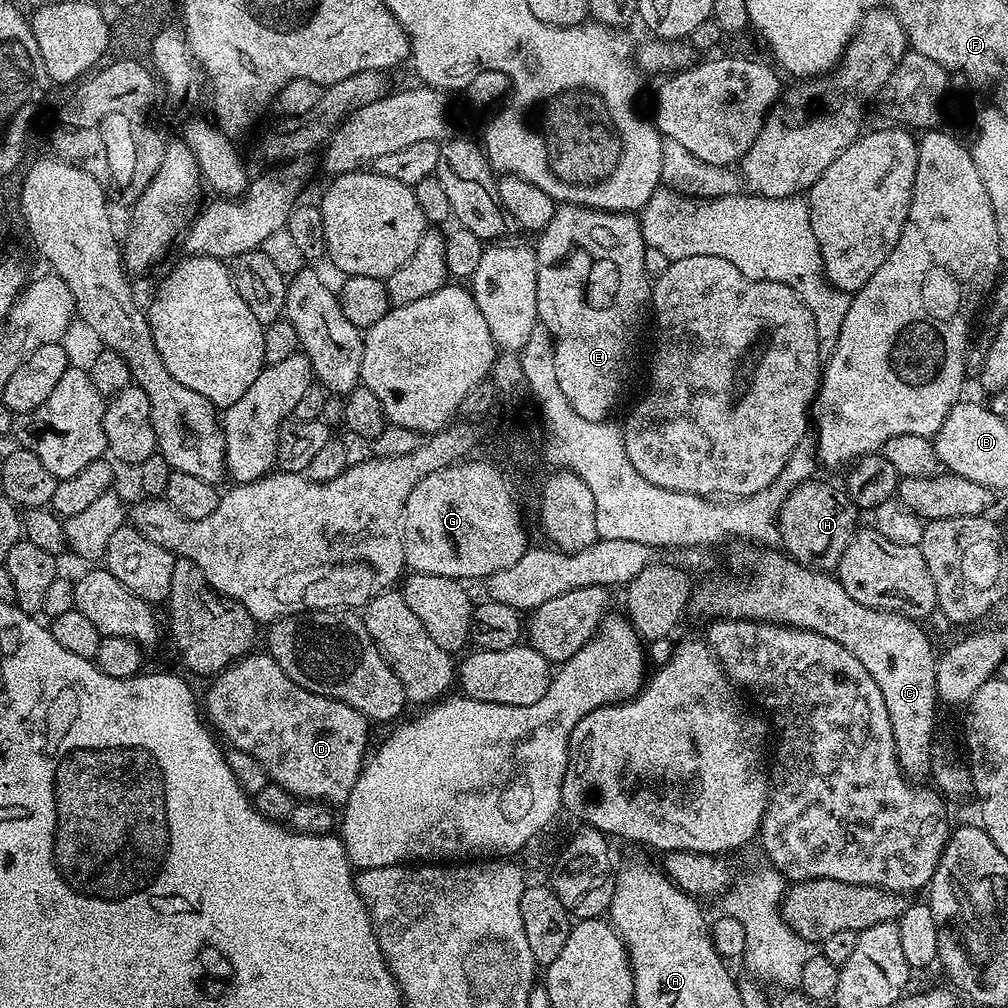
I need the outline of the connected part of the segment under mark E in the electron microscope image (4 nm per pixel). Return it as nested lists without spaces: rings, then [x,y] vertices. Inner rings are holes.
[[[560,204],[556,209],[554,218],[550,218],[550,222],[546,222],[546,226],[538,233],[534,240],[534,247],[536,249],[536,269],[538,270],[538,320],[539,323],[544,324],[546,330],[549,331],[549,334],[553,338],[553,348],[554,348],[554,365],[555,365],[555,376],[558,377],[559,389],[563,391],[563,396],[570,402],[570,405],[573,406],[575,413],[579,417],[586,418],[587,421],[591,422],[600,422],[607,421],[609,419],[608,411],[616,404],[616,399],[620,396],[620,375],[624,372],[624,363],[628,360],[628,351],[636,344],[636,339],[640,336],[640,327],[644,324],[644,316],[649,315],[650,312],[650,301],[652,299],[652,284],[650,283],[650,277],[648,271],[646,270],[646,264],[644,262],[644,249],[646,247],[644,239],[642,238],[642,230],[640,229],[639,219],[631,212],[603,212],[597,208],[583,208],[577,204]]]

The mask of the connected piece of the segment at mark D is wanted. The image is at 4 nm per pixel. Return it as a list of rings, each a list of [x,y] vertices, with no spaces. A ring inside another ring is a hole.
[[[249,654],[244,656],[242,659],[236,661],[232,667],[225,668],[223,672],[219,673],[219,675],[209,683],[202,704],[206,709],[206,716],[210,721],[211,727],[215,729],[221,737],[224,735],[225,738],[229,740],[227,743],[231,745],[231,747],[237,748],[238,750],[246,750],[246,754],[250,754],[250,758],[254,758],[262,766],[262,770],[266,770],[269,781],[278,786],[282,786],[282,790],[289,792],[297,801],[321,800],[323,804],[343,806],[350,798],[350,790],[354,790],[354,782],[358,782],[360,772],[364,769],[366,757],[370,752],[370,747],[368,748],[368,727],[370,727],[368,717],[363,716],[358,710],[354,710],[354,706],[346,706],[346,702],[338,702],[334,698],[326,698],[322,694],[314,694],[310,690],[298,686],[298,682],[294,682],[288,677],[286,670],[282,670],[282,666],[278,666],[278,662],[273,656],[267,654],[261,654],[261,656],[256,655],[257,654]]]

